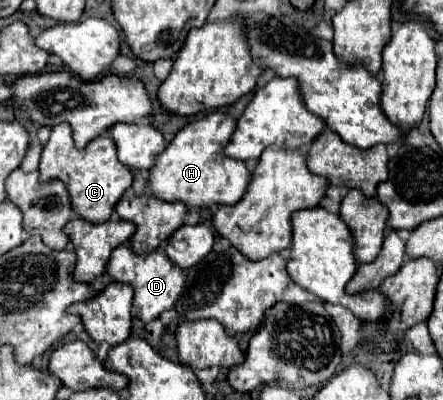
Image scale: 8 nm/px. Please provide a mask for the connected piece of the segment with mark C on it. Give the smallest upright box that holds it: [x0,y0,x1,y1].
[39,123,133,223]

